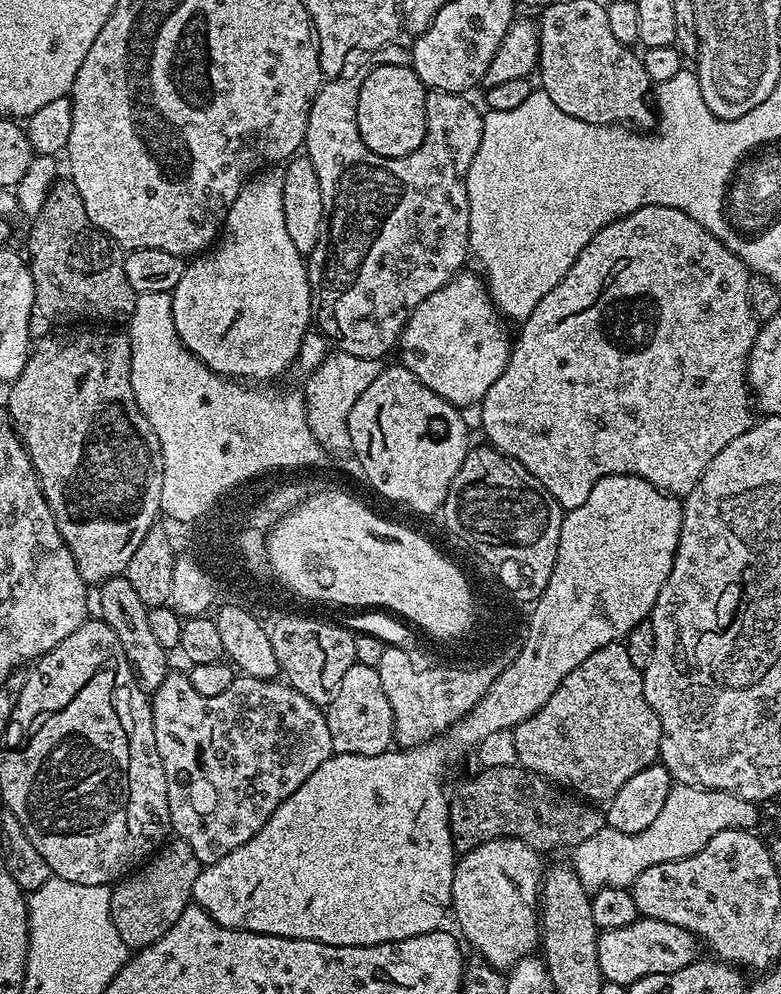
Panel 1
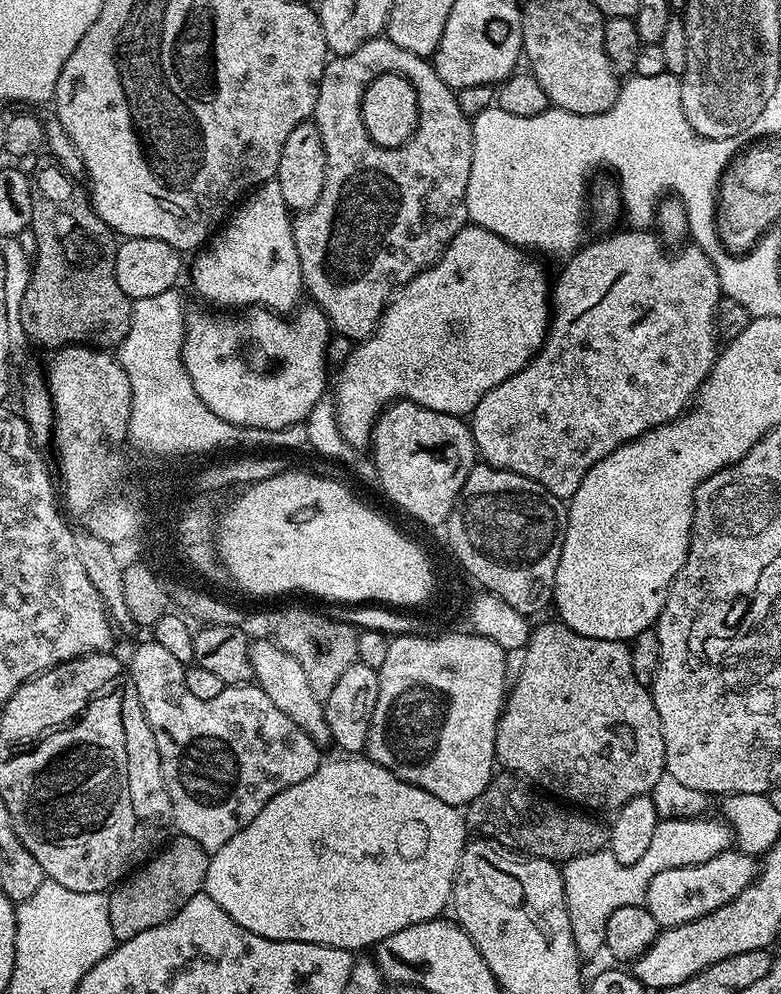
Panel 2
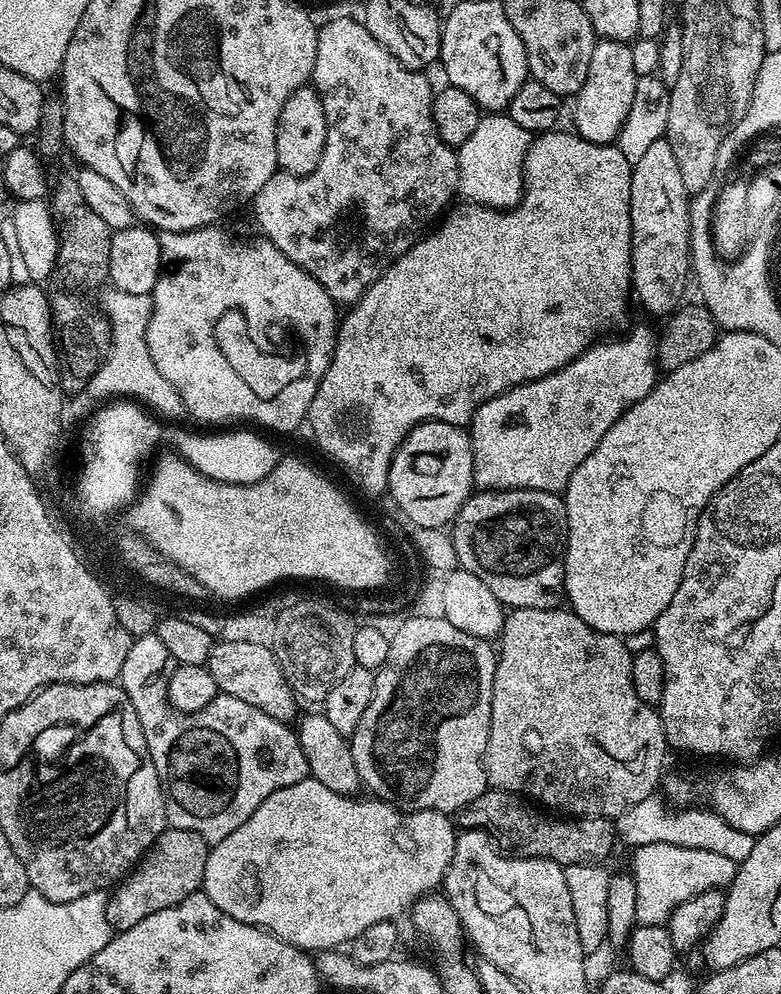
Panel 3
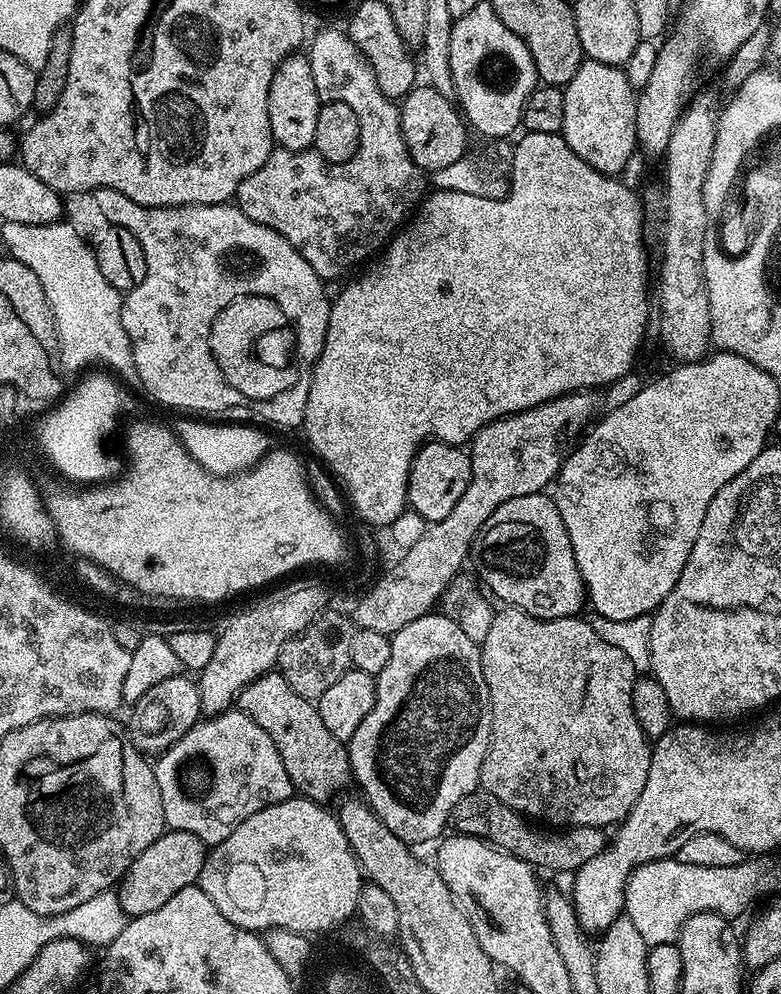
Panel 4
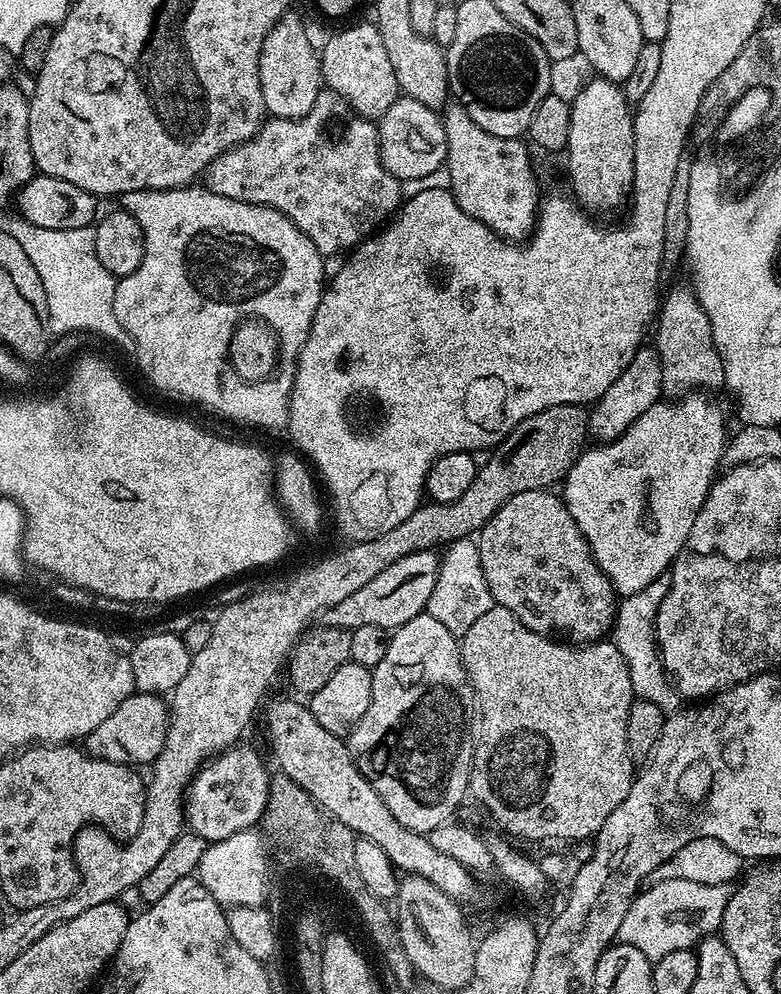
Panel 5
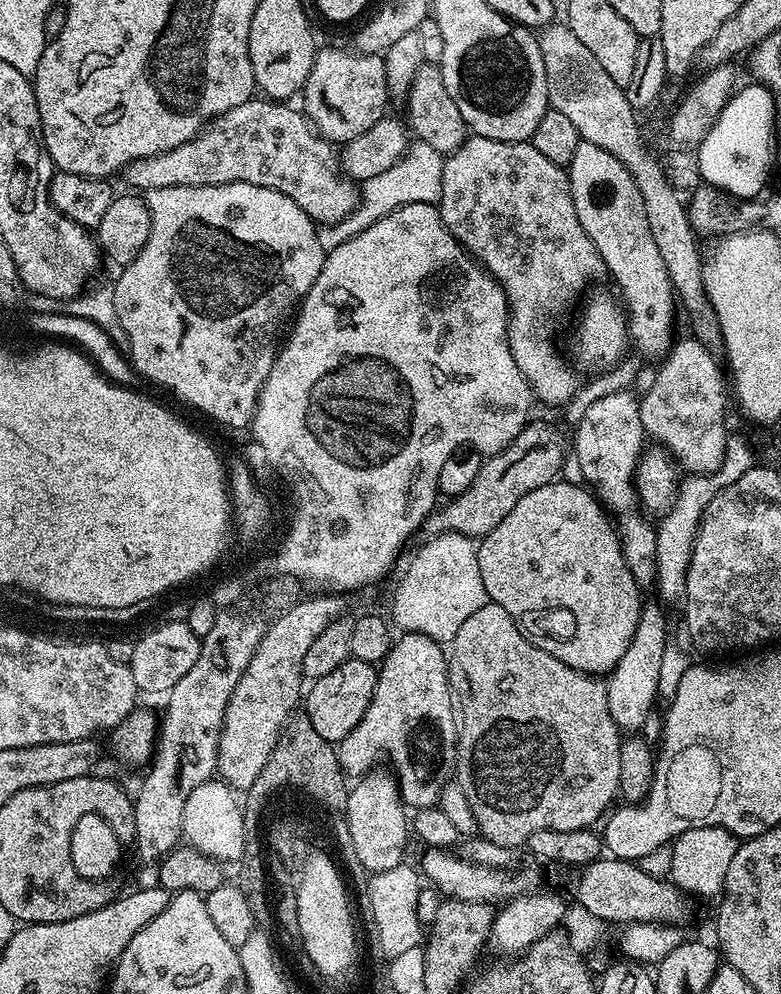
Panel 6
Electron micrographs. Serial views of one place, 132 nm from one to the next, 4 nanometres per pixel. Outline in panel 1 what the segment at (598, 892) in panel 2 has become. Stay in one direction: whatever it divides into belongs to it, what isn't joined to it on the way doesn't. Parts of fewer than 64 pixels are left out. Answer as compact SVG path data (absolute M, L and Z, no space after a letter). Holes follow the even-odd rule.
M673 783L658 818L646 826L646 830L626 834L605 826L598 830L598 834L593 834L591 838L586 838L586 842L571 849L570 863L586 889L628 888L636 881L638 874L642 874L642 870L662 862L690 858L698 854L698 850L702 850L714 834L722 834L722 830L755 829L755 824L760 820L760 812L756 808L759 807L753 801L738 798L729 792Z

